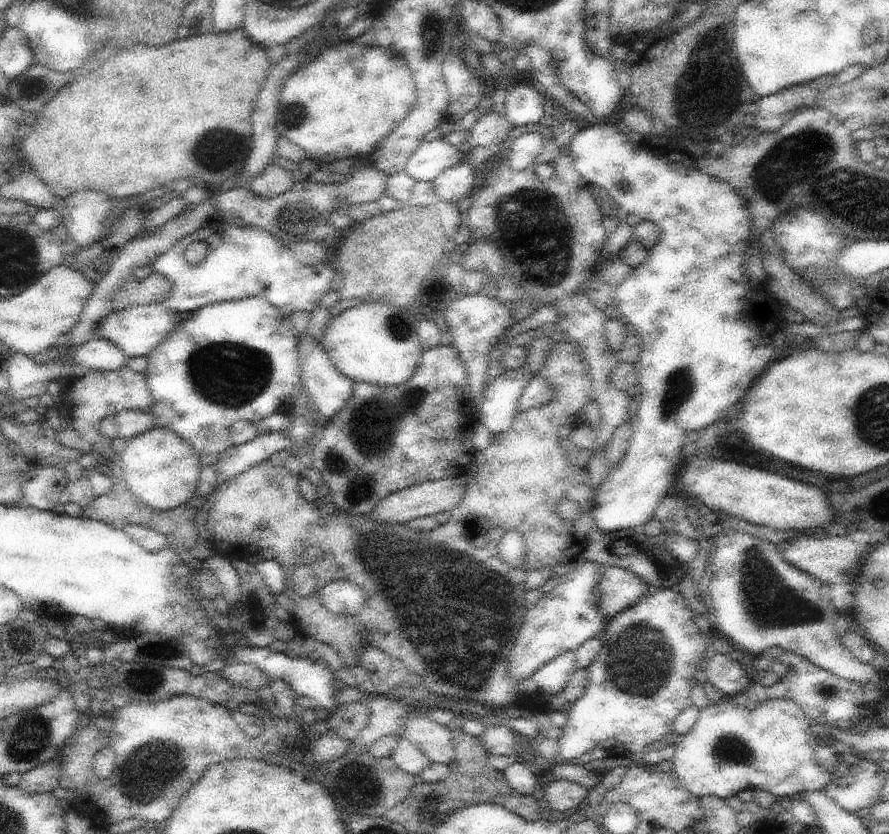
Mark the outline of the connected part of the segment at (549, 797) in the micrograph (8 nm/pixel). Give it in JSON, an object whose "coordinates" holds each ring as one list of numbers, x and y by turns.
{"coordinates":[[564,779,552,781,540,792,541,798,548,802,548,808,560,812,579,807,579,804,587,798,587,794,587,788,581,784]]}

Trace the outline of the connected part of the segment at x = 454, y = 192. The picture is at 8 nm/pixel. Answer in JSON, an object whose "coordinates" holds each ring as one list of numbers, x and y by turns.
{"coordinates":[[460,161,453,167,441,172,432,182,436,196,439,199,456,203,474,188,476,182,476,168,468,161]]}

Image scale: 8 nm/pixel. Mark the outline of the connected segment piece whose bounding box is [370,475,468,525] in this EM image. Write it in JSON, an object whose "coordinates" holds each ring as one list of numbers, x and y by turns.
{"coordinates":[[465,476,446,477,435,481,426,481,425,483,408,487,400,492,391,494,388,498,378,503,370,516,379,523,397,523,406,525,411,520,424,518,430,515,438,514,444,510,451,511,462,502,463,496,468,485,466,485]]}

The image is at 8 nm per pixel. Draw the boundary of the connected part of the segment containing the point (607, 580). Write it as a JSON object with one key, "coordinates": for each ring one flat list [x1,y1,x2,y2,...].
{"coordinates":[[606,566,595,590,598,610,610,620,614,615,633,605,649,591,643,578,622,567]]}

